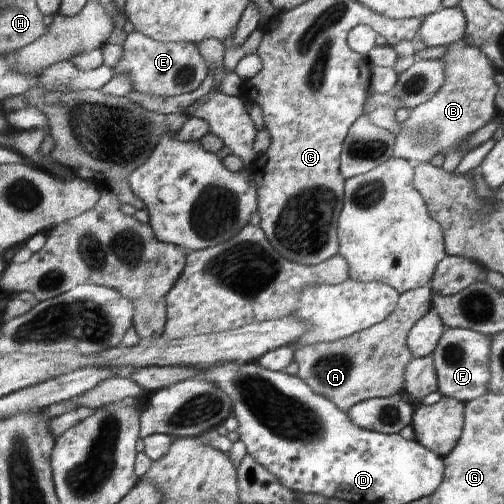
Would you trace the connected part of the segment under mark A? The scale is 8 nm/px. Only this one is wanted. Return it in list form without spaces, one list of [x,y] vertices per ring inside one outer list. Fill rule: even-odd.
[[[430,285],[414,288],[400,294],[397,308],[382,323],[346,339],[295,348],[294,360],[300,365],[297,377],[305,381],[314,393],[328,398],[344,413],[348,413],[356,404],[372,398],[402,394],[405,369],[414,359],[406,340],[417,321],[432,310],[432,297]]]

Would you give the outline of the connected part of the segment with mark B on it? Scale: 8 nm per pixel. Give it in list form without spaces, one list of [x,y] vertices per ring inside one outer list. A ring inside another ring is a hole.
[[[464,39],[448,44],[441,60],[445,65],[445,83],[434,97],[411,111],[402,130],[395,135],[393,158],[404,158],[418,164],[430,163],[436,154],[442,154],[445,157],[442,170],[452,173],[465,154],[464,150],[458,150],[458,146],[496,116],[498,70],[480,48],[466,44]]]

